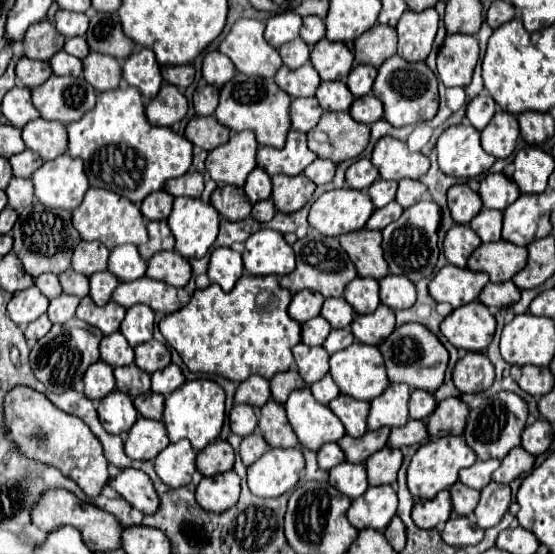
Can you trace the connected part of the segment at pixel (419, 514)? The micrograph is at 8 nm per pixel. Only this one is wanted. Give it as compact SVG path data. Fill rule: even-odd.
M440 491L434 499L416 501L412 507L412 521L420 529L434 529L448 521L452 513L452 501L448 491Z

